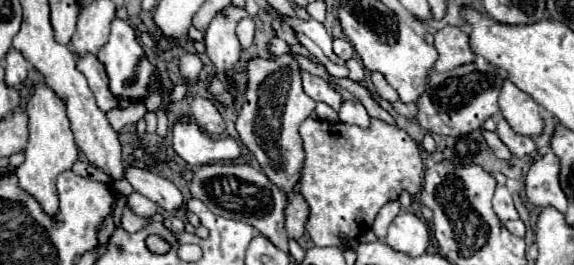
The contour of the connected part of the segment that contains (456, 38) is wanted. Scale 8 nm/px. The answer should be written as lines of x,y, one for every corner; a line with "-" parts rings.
447,25
439,29
435,33
435,49
439,53
439,59
435,61
433,69
439,73
475,61
475,53
469,47
469,35
465,35
459,27

